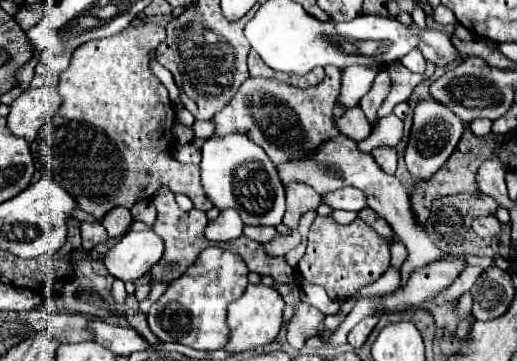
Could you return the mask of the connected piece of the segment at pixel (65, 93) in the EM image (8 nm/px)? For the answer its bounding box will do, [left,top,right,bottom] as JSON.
[30,22,212,218]

